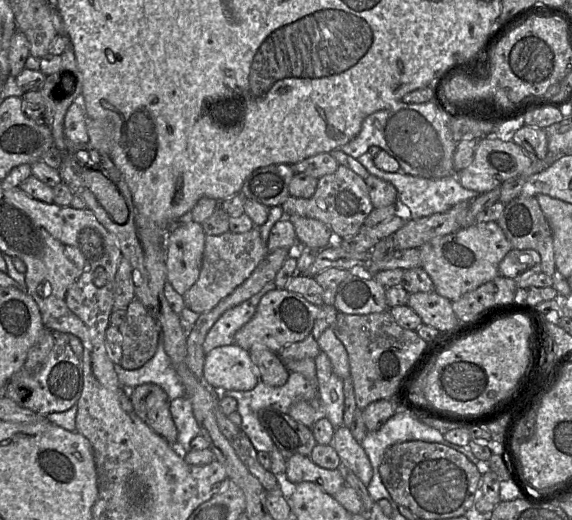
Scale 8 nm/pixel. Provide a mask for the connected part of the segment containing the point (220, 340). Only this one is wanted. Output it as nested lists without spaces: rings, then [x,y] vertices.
[[[270,281],[257,294],[224,312],[207,332],[204,352],[207,354],[216,347],[235,344],[235,333],[253,317],[262,296],[274,289],[274,281]]]

